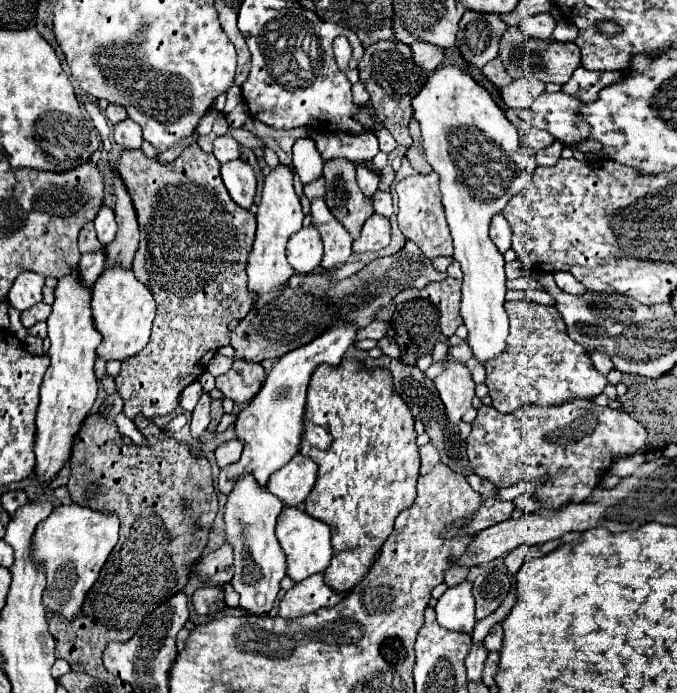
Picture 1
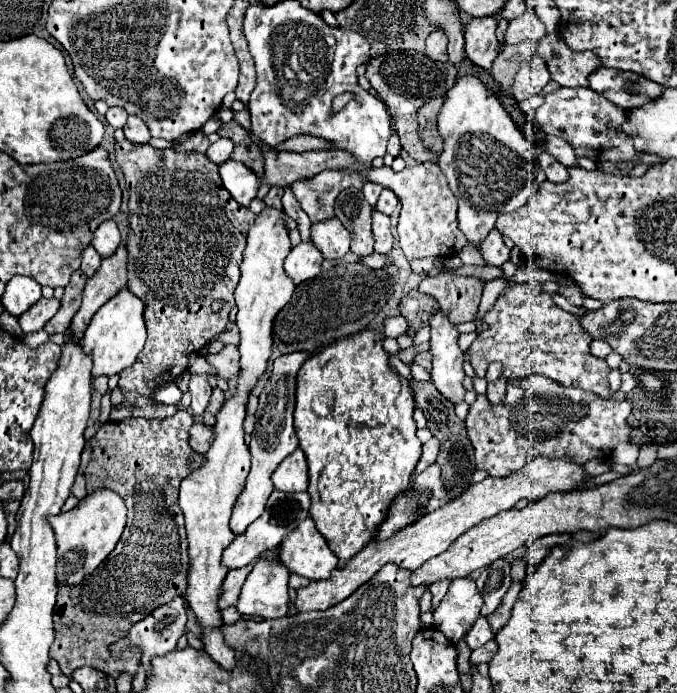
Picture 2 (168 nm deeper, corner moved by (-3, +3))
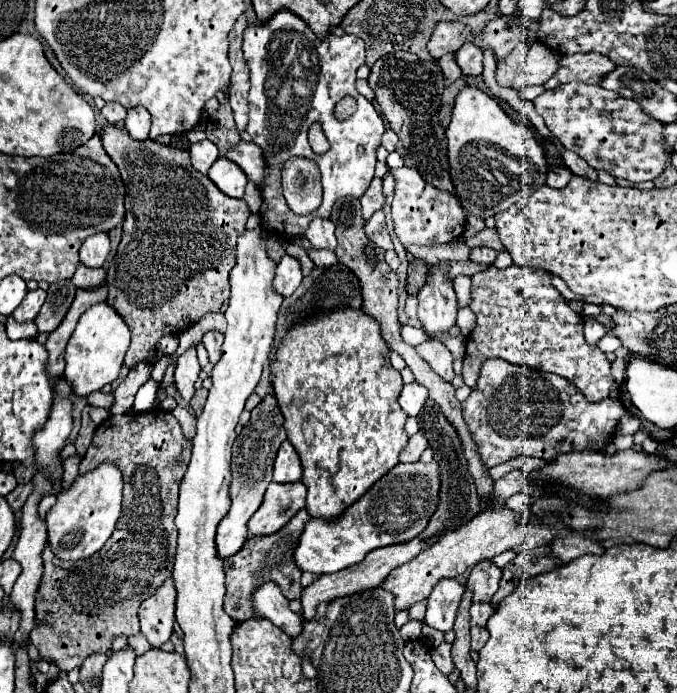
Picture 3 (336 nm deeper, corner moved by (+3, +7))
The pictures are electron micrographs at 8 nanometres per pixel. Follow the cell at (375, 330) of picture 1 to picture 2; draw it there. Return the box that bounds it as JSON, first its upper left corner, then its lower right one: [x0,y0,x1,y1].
[383,316,409,338]

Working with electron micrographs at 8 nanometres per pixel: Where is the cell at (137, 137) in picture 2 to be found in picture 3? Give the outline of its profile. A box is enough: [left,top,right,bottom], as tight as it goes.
[125,108,151,140]

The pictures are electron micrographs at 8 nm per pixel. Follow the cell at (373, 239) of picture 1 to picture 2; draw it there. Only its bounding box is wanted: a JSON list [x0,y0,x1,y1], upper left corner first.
[373,212,393,254]

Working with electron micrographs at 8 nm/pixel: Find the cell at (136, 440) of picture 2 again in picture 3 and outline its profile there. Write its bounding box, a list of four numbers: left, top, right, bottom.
[33,408,191,672]

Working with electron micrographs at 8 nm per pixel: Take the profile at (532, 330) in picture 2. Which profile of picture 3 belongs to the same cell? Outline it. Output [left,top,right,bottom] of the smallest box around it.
[463,264,613,402]

